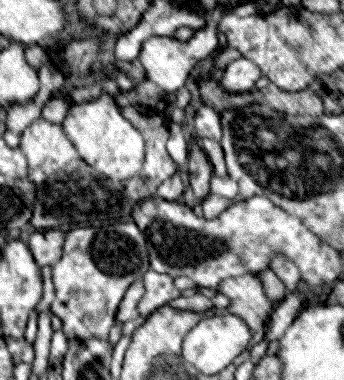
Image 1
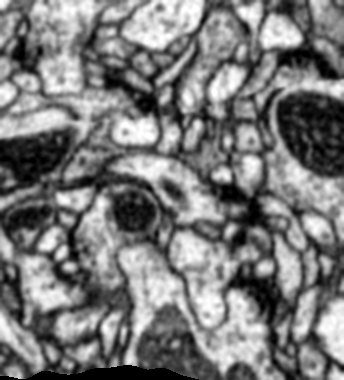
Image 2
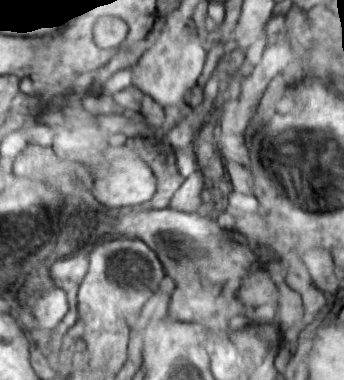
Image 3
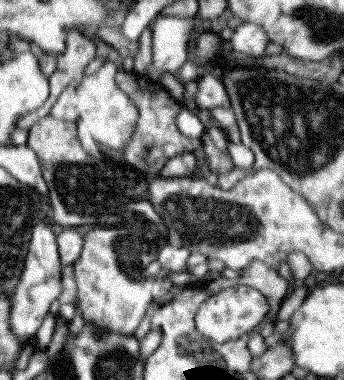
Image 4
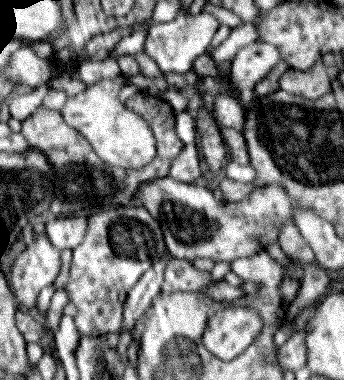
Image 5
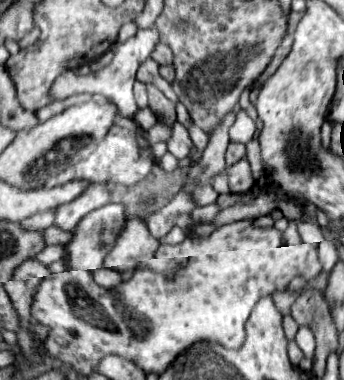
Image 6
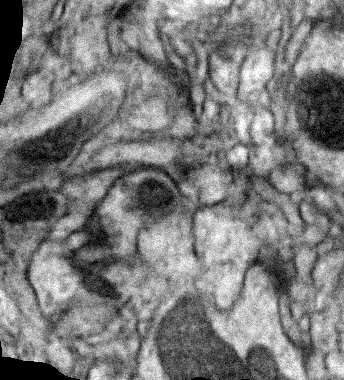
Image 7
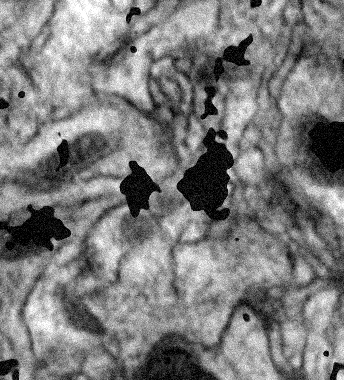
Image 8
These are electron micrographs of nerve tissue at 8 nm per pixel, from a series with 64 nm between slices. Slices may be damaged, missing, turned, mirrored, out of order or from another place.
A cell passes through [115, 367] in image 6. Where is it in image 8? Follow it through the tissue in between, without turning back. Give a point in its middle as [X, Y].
[99, 365]

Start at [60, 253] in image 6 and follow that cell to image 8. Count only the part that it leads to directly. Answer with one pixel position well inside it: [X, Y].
[70, 251]

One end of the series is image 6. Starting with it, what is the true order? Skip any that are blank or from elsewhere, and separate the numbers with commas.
6, 8, 7, 2, 3, 5, 1, 4

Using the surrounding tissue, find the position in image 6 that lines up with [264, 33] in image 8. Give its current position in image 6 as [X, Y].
[248, 42]

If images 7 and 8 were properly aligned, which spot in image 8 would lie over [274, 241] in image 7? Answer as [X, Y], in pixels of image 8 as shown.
[260, 281]

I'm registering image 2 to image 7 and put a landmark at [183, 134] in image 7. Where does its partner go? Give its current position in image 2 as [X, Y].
[168, 150]

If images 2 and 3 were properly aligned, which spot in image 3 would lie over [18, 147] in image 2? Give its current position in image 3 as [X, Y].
[12, 221]

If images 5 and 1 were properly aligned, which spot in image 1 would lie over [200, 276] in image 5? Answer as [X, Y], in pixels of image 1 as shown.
[182, 291]

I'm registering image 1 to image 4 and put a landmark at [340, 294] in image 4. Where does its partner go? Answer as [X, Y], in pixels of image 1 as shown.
[324, 315]

